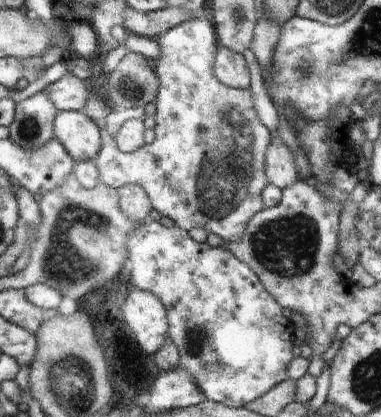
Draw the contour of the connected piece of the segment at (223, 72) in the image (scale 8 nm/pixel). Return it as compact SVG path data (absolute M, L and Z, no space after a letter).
M220 46L213 68L220 83L224 85L243 90L248 90L251 86L251 71L243 54Z

